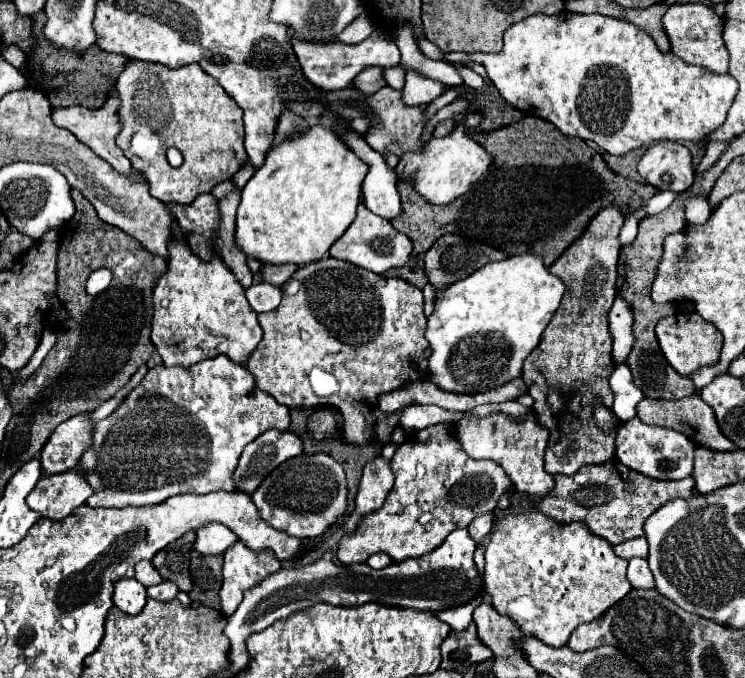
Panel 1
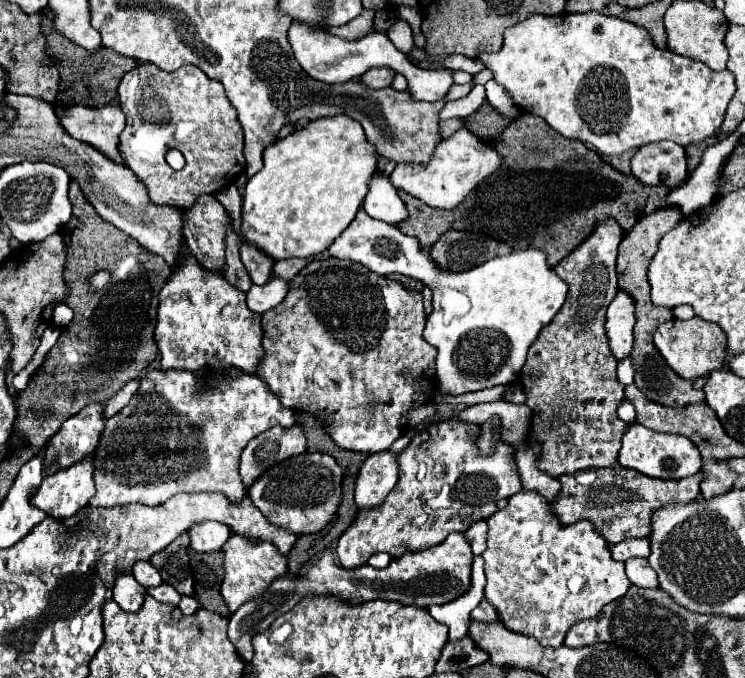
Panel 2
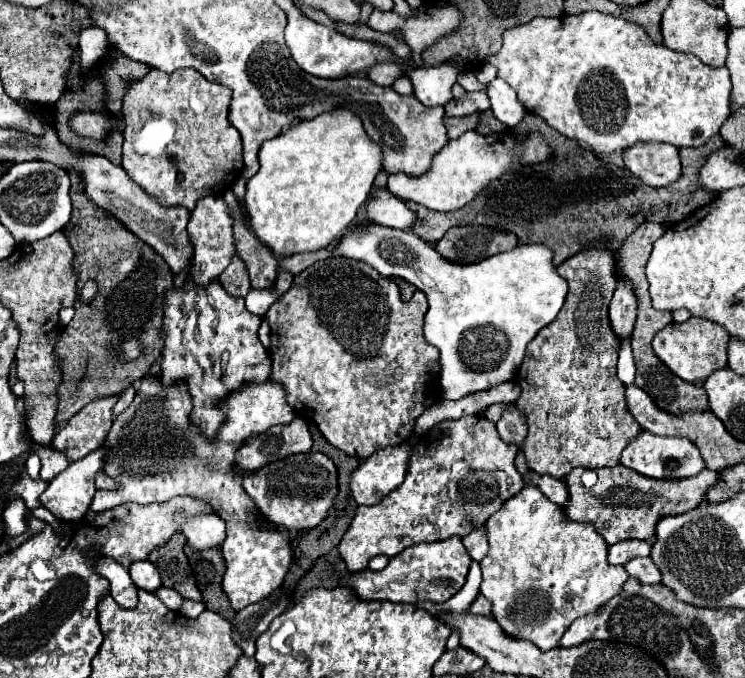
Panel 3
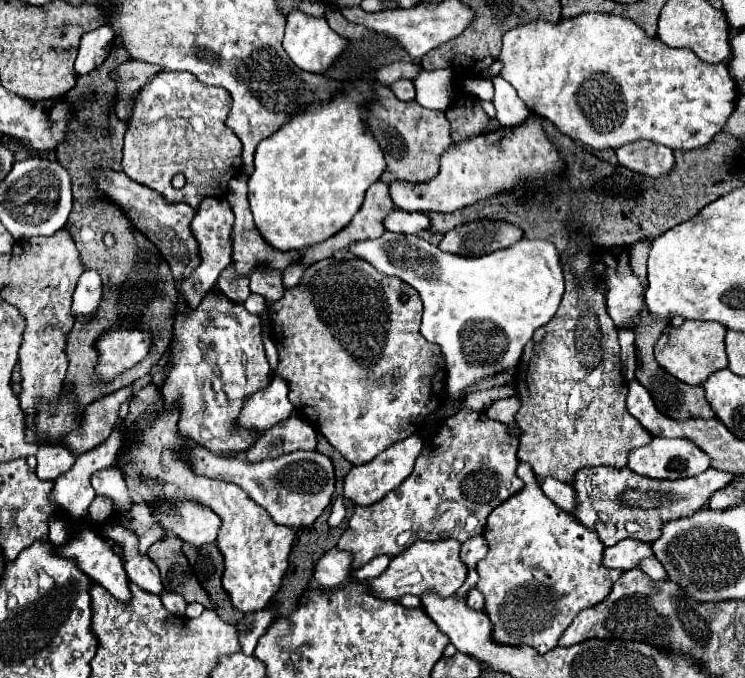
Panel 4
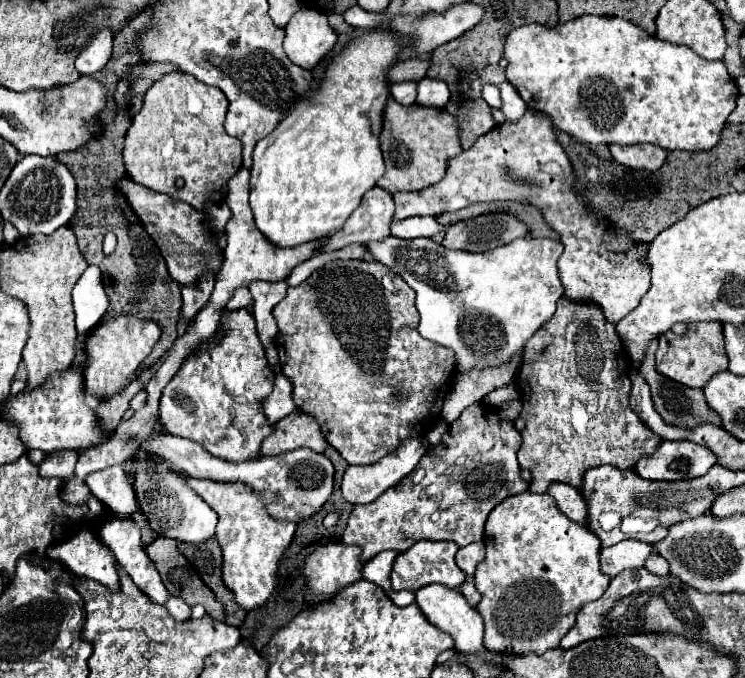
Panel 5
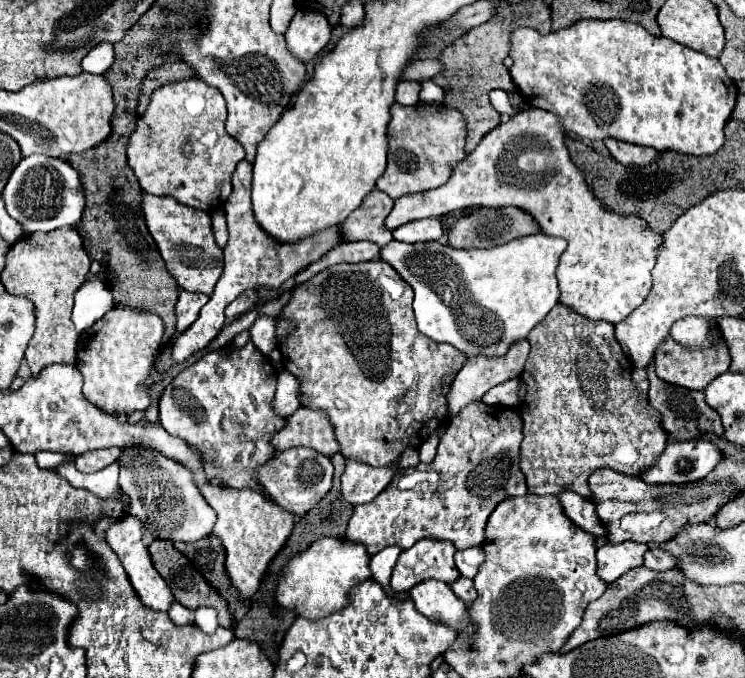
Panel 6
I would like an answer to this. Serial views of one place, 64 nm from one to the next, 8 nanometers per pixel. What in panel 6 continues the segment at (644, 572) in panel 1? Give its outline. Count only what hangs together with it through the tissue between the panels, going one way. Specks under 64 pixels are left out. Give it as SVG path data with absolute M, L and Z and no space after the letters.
M652 548L652 550L648 550L646 556L644 556L644 566L646 566L648 570L658 570L658 572L662 572L662 570L674 568L674 566L676 566L676 560L674 560L668 552L664 552L662 548Z

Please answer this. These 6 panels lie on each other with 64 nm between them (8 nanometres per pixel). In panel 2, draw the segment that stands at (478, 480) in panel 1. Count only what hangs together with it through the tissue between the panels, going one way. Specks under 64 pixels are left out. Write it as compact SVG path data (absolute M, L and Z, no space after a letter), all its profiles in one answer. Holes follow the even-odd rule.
M442 420L426 426L412 438L410 448L398 454L400 472L394 490L380 506L360 510L352 526L340 536L336 554L344 568L362 566L376 552L388 552L392 558L400 558L406 552L428 550L440 544L450 532L464 532L476 520L490 518L498 512L498 500L520 492L512 448L500 444L496 454L480 456L474 444L468 442L468 432L474 430L474 424ZM420 462L426 464L424 470ZM468 494L472 502L462 498Z

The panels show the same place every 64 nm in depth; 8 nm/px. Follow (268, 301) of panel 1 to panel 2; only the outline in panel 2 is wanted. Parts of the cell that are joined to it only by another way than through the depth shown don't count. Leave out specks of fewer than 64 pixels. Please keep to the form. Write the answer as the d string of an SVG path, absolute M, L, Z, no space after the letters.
M272 278L264 286L252 284L252 288L246 294L246 302L252 312L264 314L264 312L276 308L284 300L286 292L288 292L288 282Z

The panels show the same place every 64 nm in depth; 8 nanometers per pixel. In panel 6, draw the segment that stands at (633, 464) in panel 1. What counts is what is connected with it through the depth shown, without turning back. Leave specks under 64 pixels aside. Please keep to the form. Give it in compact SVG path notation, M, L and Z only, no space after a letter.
M708 440L668 442L656 464L642 470L640 478L648 484L686 484L702 480L724 456Z

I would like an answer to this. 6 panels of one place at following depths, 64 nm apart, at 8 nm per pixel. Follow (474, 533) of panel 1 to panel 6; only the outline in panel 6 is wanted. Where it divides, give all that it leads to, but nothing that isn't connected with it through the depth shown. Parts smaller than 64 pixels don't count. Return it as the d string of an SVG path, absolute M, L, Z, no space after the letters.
M482 546L468 548L468 550L458 550L454 560L456 560L456 568L460 570L462 576L474 578L476 572L478 572L478 566L484 562L484 550L482 550Z

